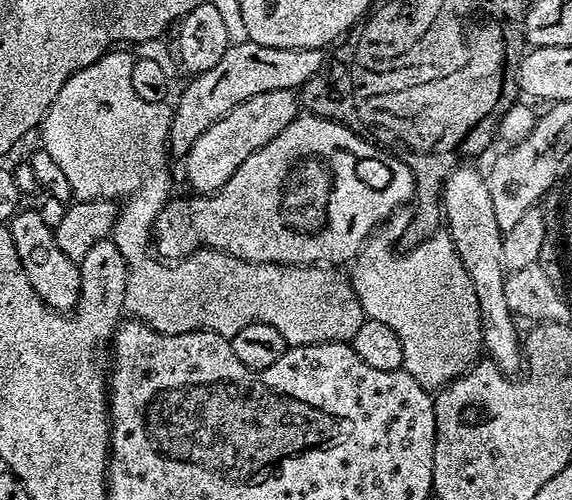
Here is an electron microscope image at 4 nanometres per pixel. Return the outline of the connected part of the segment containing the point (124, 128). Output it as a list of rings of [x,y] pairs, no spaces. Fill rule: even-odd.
[[[110,48],[109,52],[104,53],[95,63],[72,73],[67,83],[59,87],[59,95],[55,95],[51,107],[41,118],[39,145],[55,159],[56,166],[66,175],[70,191],[76,200],[116,199],[120,202],[111,239],[115,247],[119,247],[119,255],[123,255],[127,266],[124,312],[130,318],[142,321],[155,331],[167,335],[206,329],[231,339],[236,333],[243,331],[243,327],[258,321],[275,327],[275,331],[283,335],[286,346],[289,347],[328,341],[349,341],[367,318],[355,295],[352,281],[340,268],[328,263],[319,265],[255,263],[245,261],[241,257],[233,257],[230,253],[221,252],[220,249],[208,247],[198,248],[172,263],[166,263],[151,255],[153,221],[171,197],[169,169],[165,166],[165,157],[167,158],[173,111],[168,100],[147,103],[147,99],[143,99],[135,92],[135,87],[131,83],[131,67],[135,57],[134,54],[124,53],[121,49],[124,48]]]

